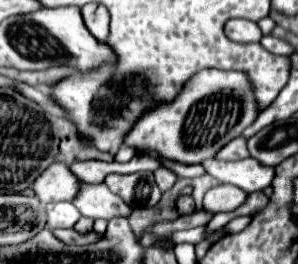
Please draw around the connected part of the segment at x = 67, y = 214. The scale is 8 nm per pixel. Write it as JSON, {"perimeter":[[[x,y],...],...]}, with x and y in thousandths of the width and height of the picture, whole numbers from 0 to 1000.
{"perimeter":[[[185,765],[158,773],[158,856],[185,864],[245,864],[252,841],[272,826],[258,788],[238,765]]]}

